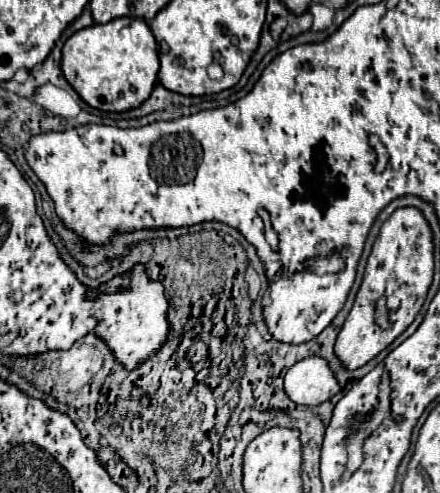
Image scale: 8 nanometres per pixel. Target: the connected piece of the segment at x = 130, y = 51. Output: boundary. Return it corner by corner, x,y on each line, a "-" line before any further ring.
136,16
92,24
72,34
62,48
62,72
78,96
96,110
124,112
140,106
156,86
158,48
146,20

